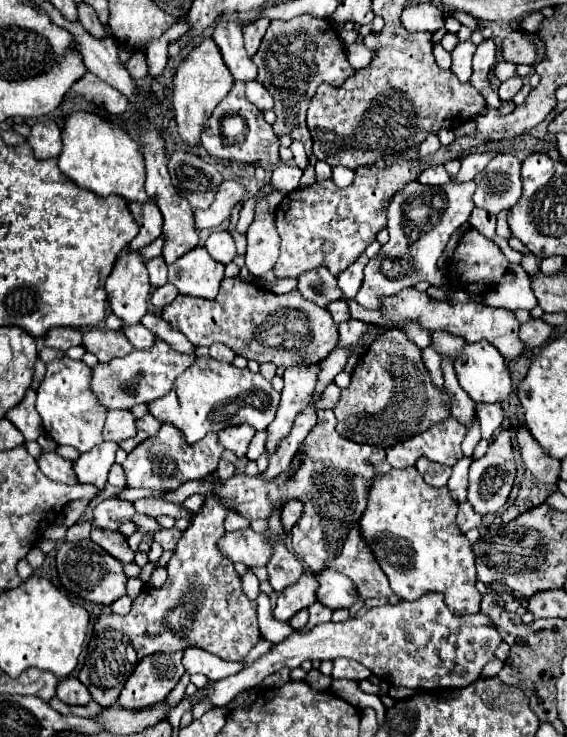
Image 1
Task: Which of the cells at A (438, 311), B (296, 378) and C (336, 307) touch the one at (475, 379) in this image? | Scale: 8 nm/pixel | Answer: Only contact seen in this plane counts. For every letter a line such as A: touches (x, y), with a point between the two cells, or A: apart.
A: touches (491, 345)
B: apart
C: apart

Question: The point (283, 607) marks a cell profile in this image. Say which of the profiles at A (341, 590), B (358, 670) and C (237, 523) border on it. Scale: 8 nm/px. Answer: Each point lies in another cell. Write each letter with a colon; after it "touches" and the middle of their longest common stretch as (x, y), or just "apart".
A: touches (317, 588)
B: apart
C: apart

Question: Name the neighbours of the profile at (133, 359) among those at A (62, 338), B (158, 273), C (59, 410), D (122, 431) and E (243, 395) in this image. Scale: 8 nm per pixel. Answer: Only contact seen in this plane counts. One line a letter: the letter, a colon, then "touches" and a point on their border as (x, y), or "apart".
A: apart
B: apart
C: touches (94, 392)
D: touches (118, 409)
E: touches (173, 384)

